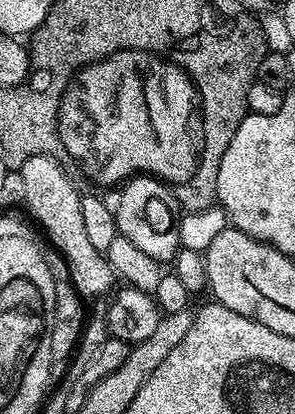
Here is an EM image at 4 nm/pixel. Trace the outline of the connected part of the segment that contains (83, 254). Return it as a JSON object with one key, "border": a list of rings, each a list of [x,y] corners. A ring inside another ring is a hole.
{"border":[[[41,154],[40,156],[28,156],[24,164],[20,167],[22,174],[22,194],[26,197],[26,206],[30,209],[30,214],[36,221],[42,222],[45,237],[50,246],[55,248],[66,261],[67,270],[70,273],[71,284],[74,286],[77,294],[83,299],[89,300],[93,294],[106,294],[110,289],[115,289],[116,275],[110,266],[110,261],[106,259],[103,251],[92,248],[92,243],[88,241],[86,229],[84,229],[84,216],[80,213],[80,204],[82,203],[82,194],[80,190],[74,187],[74,182],[65,174],[63,163],[57,162],[50,154]]]}

